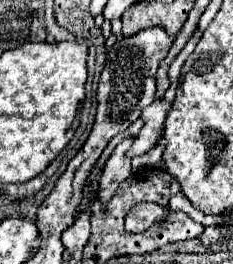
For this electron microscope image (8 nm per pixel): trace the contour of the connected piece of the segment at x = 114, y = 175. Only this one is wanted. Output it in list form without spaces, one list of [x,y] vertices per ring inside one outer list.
[[[128,137],[122,143],[118,143],[118,147],[114,149],[114,153],[110,155],[110,159],[104,165],[104,175],[100,179],[100,191],[98,191],[98,199],[102,199],[102,203],[110,201],[114,197],[120,181],[130,177],[130,173],[132,173],[130,161],[126,159],[126,151],[130,149],[132,139],[134,137]]]

